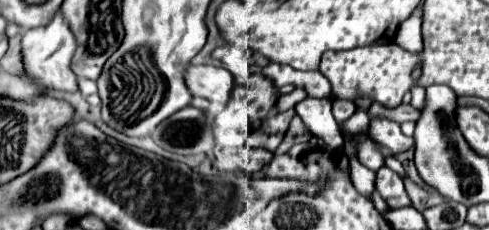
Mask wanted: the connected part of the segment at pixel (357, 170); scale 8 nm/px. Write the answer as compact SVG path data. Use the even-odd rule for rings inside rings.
M349 157L349 165L351 165L351 181L355 185L355 189L361 195L369 195L375 191L375 173L371 169L367 169L365 165L361 165L357 161L357 157Z

